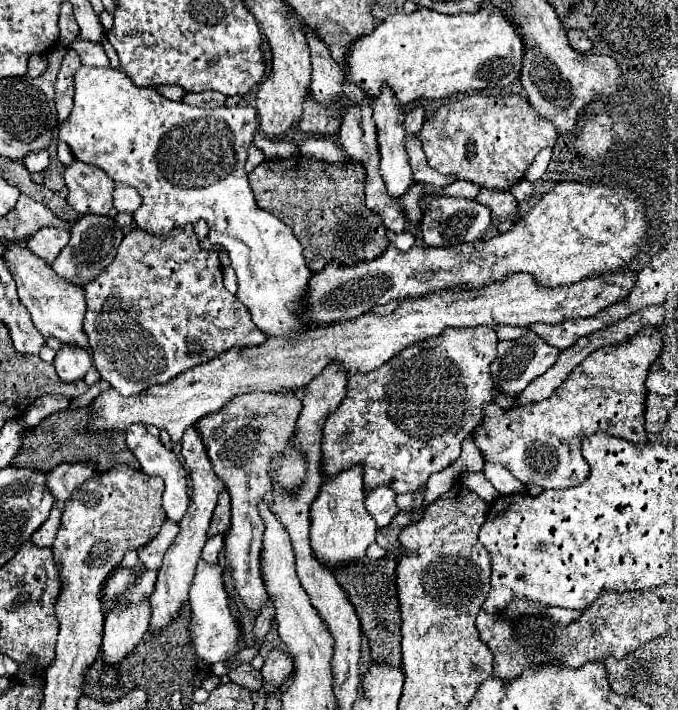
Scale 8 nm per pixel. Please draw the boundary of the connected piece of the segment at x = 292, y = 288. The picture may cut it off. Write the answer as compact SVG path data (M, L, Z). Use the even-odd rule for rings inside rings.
M81 65L75 75L73 75L73 85L75 85L75 95L73 95L73 109L71 109L71 115L69 119L61 125L59 129L59 139L65 141L75 159L83 161L83 163L91 163L91 165L97 165L99 169L103 169L115 183L125 183L125 185L131 185L139 191L141 199L143 199L143 205L139 207L139 211L133 213L135 217L135 223L137 227L141 227L143 231L147 233L153 233L153 235L167 235L171 233L173 227L179 227L183 223L197 223L201 219L207 221L209 229L211 229L211 241L221 245L223 249L227 249L229 253L229 259L231 259L231 267L235 269L235 275L237 275L237 281L239 281L239 291L237 291L237 297L243 305L249 307L249 313L253 315L253 323L269 337L293 337L295 333L303 333L307 329L307 325L303 323L301 317L305 317L305 303L303 303L303 297L307 293L307 285L309 285L309 279L311 279L311 271L307 269L307 263L305 263L305 257L303 257L303 249L299 245L299 241L295 239L295 235L291 233L291 229L281 223L275 215L263 211L257 207L255 199L253 199L253 193L251 193L251 187L249 187L249 179L247 179L247 173L245 173L245 161L247 161L247 147L253 143L253 137L257 133L257 111L253 107L213 107L213 109L199 109L199 107L191 107L191 105L185 105L185 103L175 103L175 101L169 101L165 97L161 97L153 87L137 87L133 85L133 81L121 73L121 71L115 71L115 69L99 69L99 67L91 67L91 65Z

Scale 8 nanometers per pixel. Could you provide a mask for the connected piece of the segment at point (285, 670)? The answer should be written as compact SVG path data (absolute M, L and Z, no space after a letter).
M273 649L269 657L265 659L265 665L261 669L263 675L263 689L261 693L273 693L281 687L281 683L293 673L293 657L285 653L283 649Z

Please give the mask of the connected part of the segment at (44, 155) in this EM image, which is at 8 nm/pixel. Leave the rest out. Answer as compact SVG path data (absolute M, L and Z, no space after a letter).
M42 149L37 152L31 152L26 157L26 166L36 166L39 172L45 171L50 163L50 156L47 149Z

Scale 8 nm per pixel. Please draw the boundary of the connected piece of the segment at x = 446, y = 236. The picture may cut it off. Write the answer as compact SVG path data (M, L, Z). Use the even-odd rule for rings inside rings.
M439 197L427 205L421 219L421 239L427 247L451 247L459 243L473 243L481 239L483 231L491 225L491 211L475 199Z

